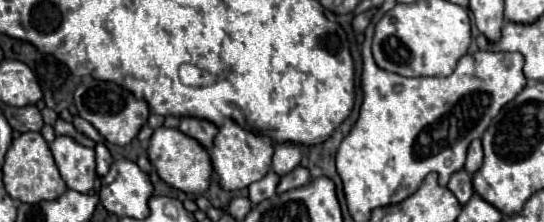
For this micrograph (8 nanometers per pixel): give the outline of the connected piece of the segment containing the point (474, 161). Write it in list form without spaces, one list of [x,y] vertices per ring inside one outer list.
[[[472,140],[468,146],[468,156],[466,156],[466,172],[474,174],[482,164],[482,144],[480,140]]]

